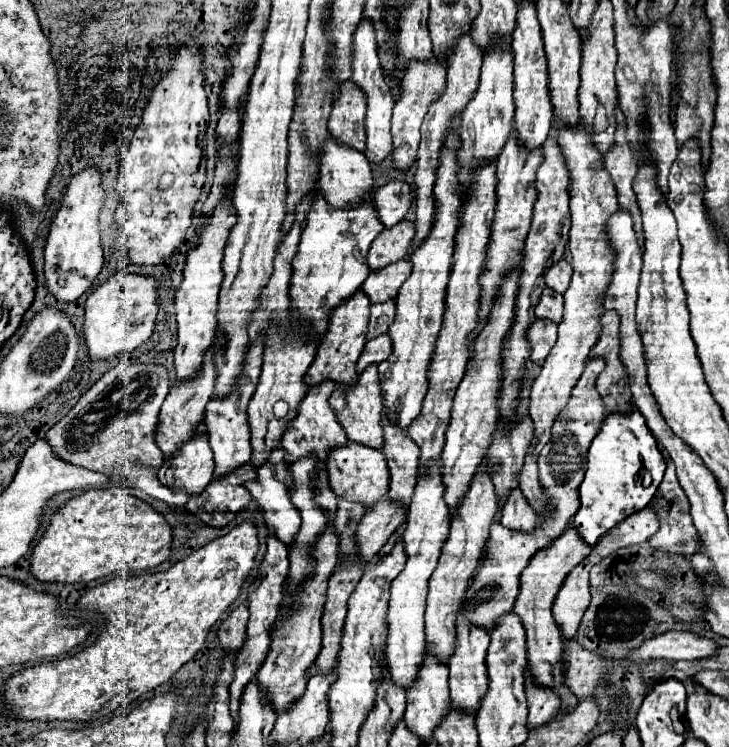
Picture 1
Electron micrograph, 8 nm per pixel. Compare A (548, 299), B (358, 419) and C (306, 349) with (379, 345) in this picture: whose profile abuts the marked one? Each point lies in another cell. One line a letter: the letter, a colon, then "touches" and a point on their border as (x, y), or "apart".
A: apart
B: touches (367, 367)
C: apart

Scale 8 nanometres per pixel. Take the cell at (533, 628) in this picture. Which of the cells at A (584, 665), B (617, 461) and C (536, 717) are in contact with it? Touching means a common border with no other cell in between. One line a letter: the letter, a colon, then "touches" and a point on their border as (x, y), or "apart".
A: touches (565, 671)
B: touches (580, 536)
C: touches (548, 689)

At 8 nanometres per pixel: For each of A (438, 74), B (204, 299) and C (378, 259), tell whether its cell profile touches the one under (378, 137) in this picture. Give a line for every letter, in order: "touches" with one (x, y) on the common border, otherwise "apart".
A: touches (391, 130)
B: apart
C: apart

